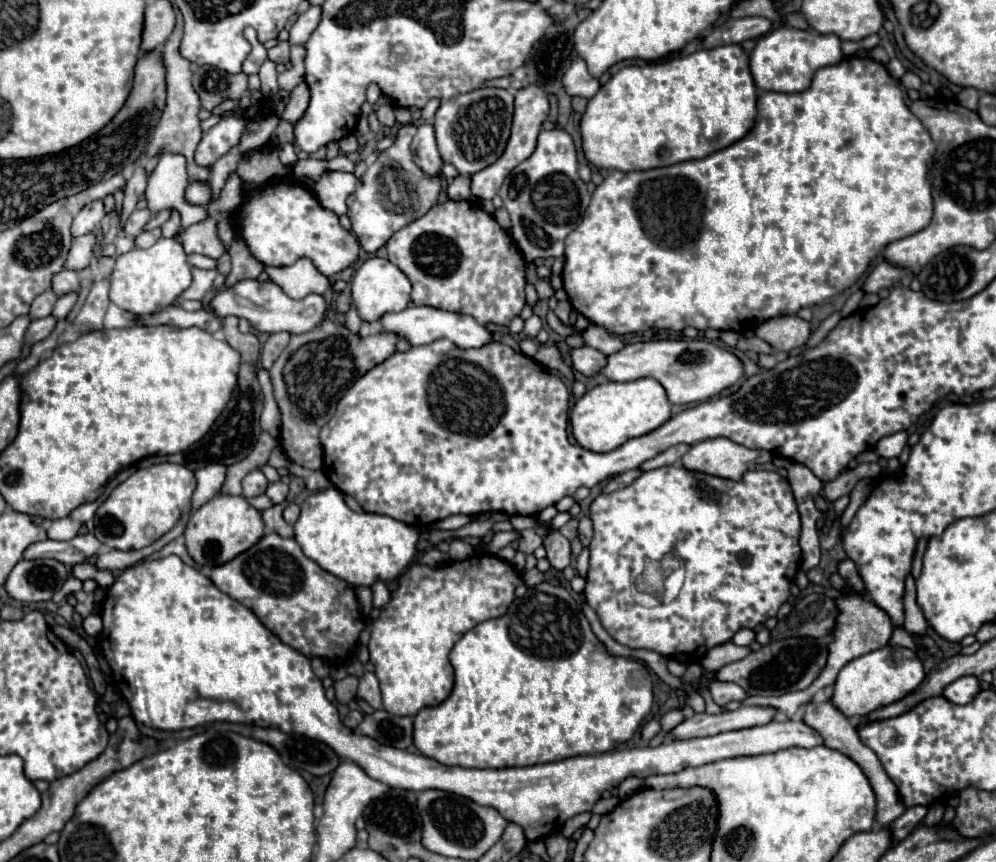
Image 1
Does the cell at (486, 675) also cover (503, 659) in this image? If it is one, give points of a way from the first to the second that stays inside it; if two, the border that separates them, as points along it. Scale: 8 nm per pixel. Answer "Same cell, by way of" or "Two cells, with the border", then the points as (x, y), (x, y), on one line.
Same cell, by way of (484, 671)

